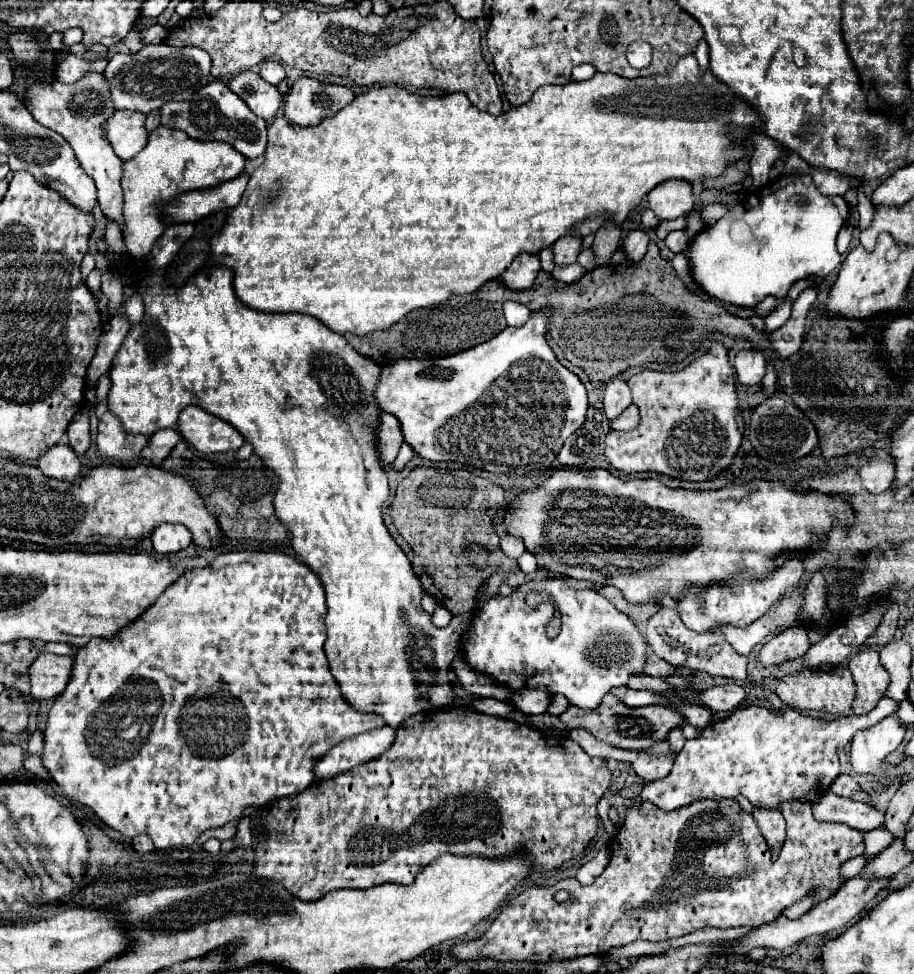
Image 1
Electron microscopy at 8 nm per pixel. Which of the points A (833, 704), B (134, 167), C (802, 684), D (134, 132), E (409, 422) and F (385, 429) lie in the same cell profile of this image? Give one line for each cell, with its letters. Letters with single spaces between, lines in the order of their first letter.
A C
B
D
E
F

